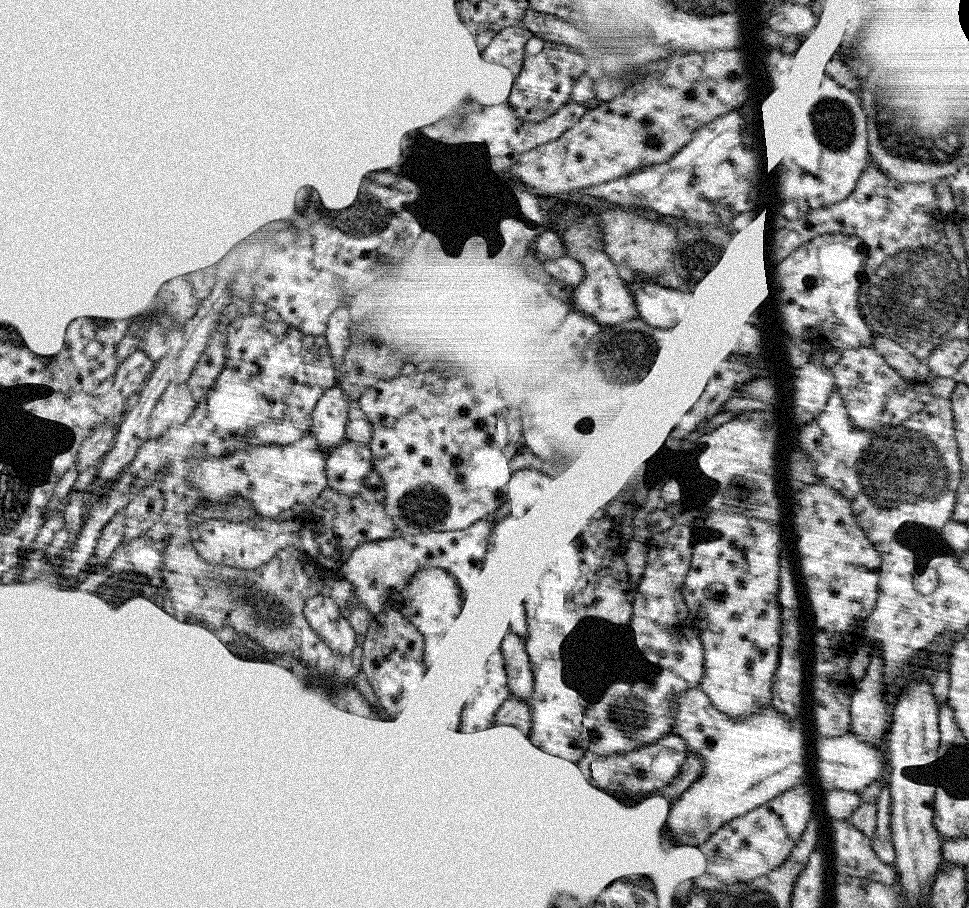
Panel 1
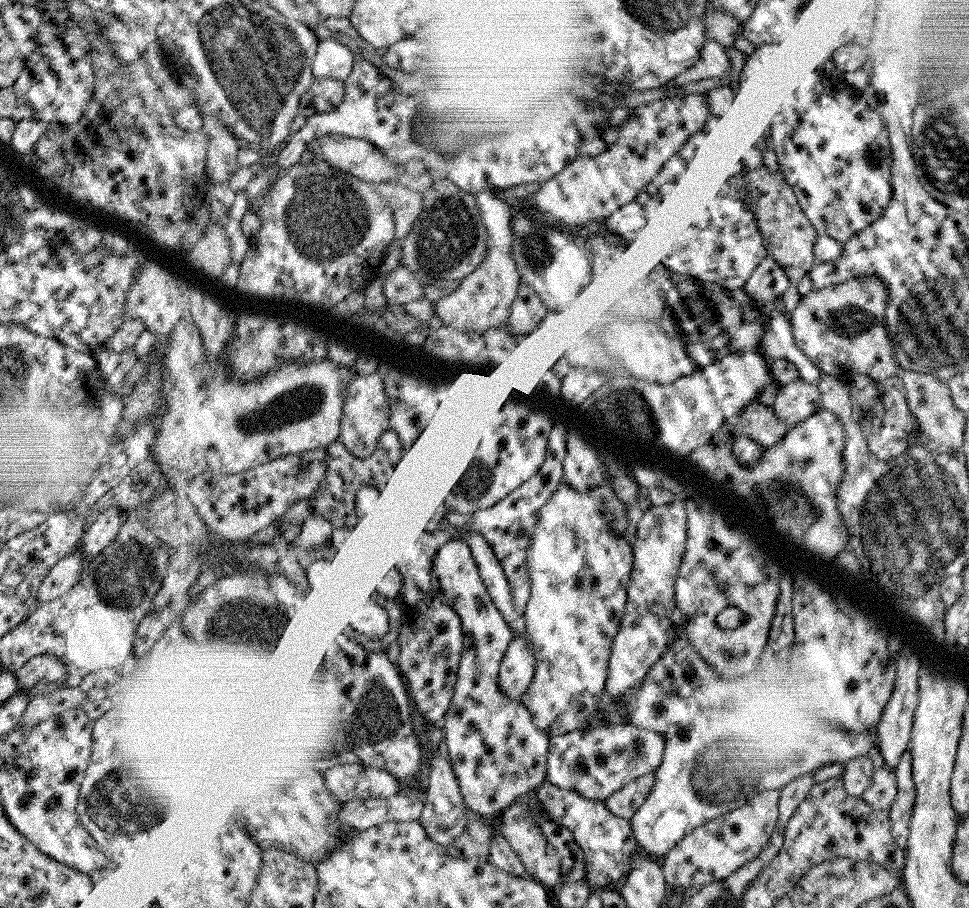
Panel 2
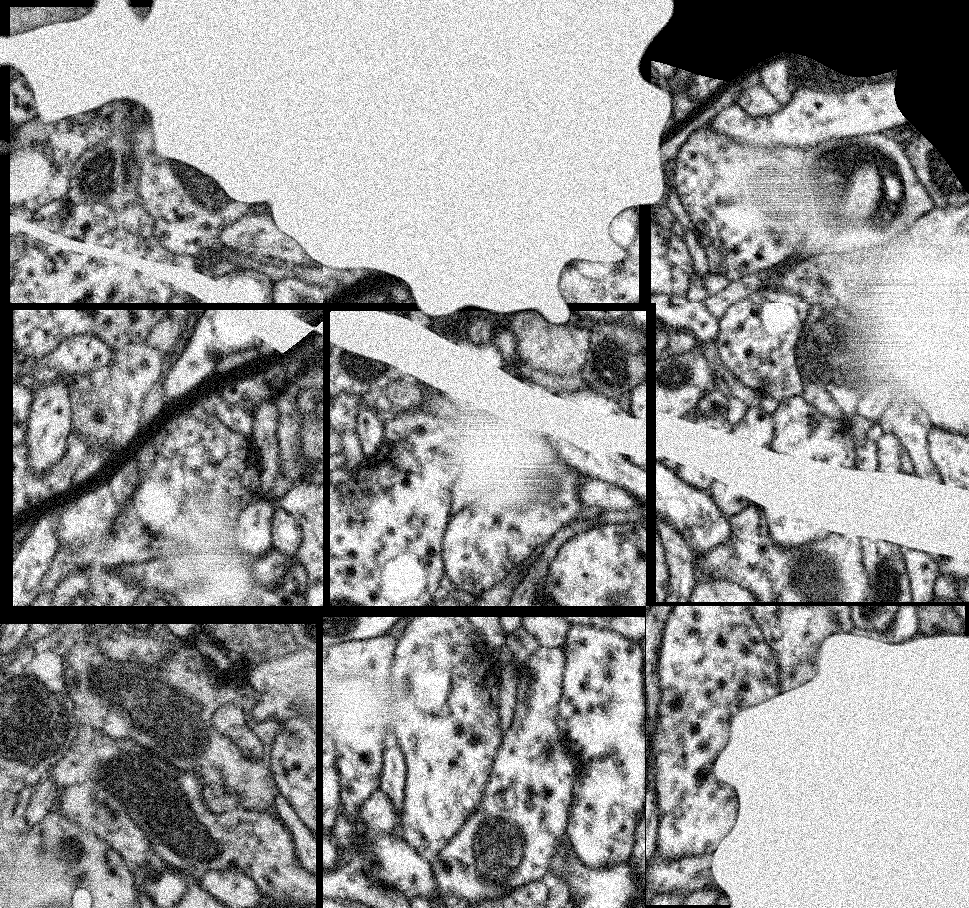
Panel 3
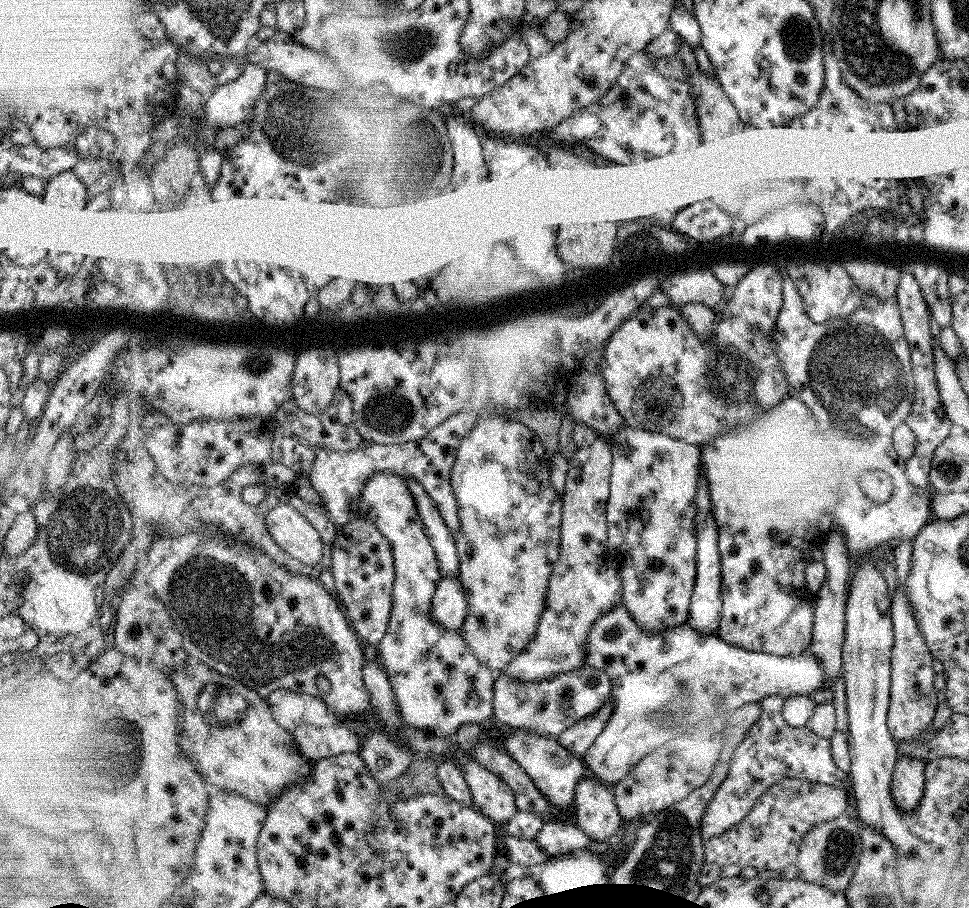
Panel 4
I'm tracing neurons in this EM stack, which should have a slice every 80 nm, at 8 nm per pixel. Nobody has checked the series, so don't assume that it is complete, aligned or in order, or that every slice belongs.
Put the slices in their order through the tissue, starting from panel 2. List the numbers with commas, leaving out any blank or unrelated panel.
2, 4, 1, 3

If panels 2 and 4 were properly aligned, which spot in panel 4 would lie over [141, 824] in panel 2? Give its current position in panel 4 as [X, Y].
[118, 783]

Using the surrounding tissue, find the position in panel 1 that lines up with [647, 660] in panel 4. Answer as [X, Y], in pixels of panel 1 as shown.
[731, 730]

